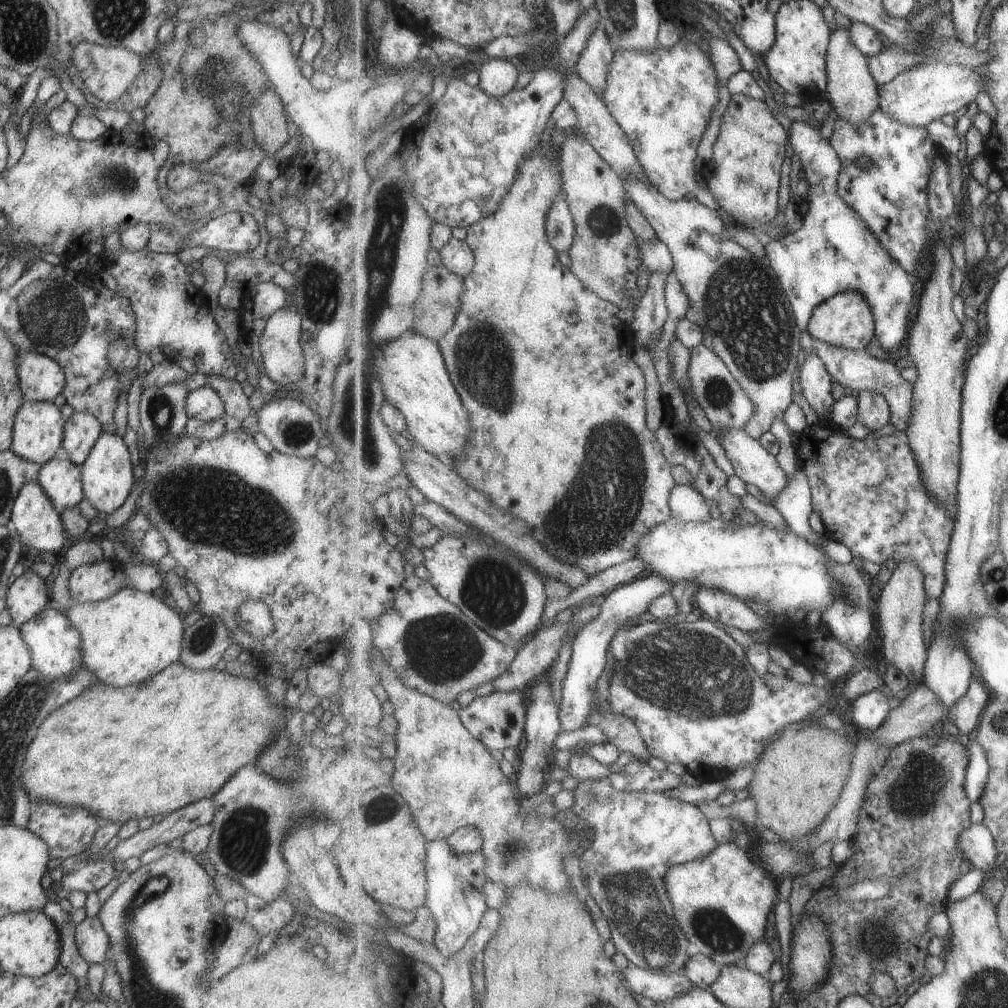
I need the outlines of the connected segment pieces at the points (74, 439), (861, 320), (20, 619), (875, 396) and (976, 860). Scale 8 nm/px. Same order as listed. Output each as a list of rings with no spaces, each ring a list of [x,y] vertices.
[[[74,412],[66,419],[61,446],[73,464],[82,464],[101,434],[99,421],[88,412]]]
[[[843,291],[817,306],[808,324],[814,339],[854,351],[865,351],[876,336],[876,318],[868,300],[857,291]]]
[[[26,567],[7,589],[6,609],[19,627],[48,606],[44,580]]]
[[[876,390],[859,392],[858,405],[860,408],[858,422],[869,430],[877,430],[891,423],[892,410],[882,392]]]
[[[973,823],[960,834],[960,849],[971,859],[977,869],[986,873],[988,878],[998,873],[995,855],[998,850],[993,833],[983,823]]]

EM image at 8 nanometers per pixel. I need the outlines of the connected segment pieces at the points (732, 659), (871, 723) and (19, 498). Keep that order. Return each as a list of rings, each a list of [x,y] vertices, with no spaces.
[[[679,618],[675,621],[655,620],[653,622],[641,623],[631,627],[630,629],[619,629],[615,638],[610,644],[610,651],[615,659],[614,672],[609,679],[609,704],[614,711],[628,716],[635,721],[640,728],[640,733],[644,736],[645,742],[648,744],[651,755],[659,757],[667,764],[679,763],[687,767],[689,773],[695,776],[701,783],[709,781],[720,781],[723,778],[733,774],[742,766],[747,766],[762,756],[762,750],[765,750],[766,740],[773,736],[776,732],[780,732],[783,736],[791,726],[796,725],[800,721],[807,722],[812,720],[814,716],[825,712],[826,702],[829,702],[831,694],[829,694],[830,686],[817,688],[813,684],[799,684],[795,680],[787,676],[777,676],[767,674],[761,677],[755,670],[754,666],[748,661],[747,648],[741,646],[726,630],[723,625],[713,620],[698,618],[695,622],[688,622]]]
[[[884,688],[860,696],[851,705],[853,721],[860,728],[870,731],[876,731],[888,719],[893,709]]]
[[[38,479],[25,481],[12,504],[10,527],[19,535],[22,544],[35,548],[39,552],[55,553],[59,551],[67,537],[60,514],[42,490]]]

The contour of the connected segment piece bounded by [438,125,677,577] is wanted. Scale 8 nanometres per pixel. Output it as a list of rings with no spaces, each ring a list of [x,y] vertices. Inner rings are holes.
[[[549,125],[543,134],[543,140],[541,146],[536,148],[536,151],[532,152],[530,157],[527,157],[524,160],[524,163],[520,164],[520,175],[517,177],[515,184],[509,189],[507,196],[504,198],[503,203],[499,207],[499,210],[495,214],[486,216],[482,218],[479,222],[472,224],[467,228],[467,235],[465,240],[469,243],[469,246],[473,249],[473,252],[476,256],[476,263],[473,267],[473,272],[470,272],[464,278],[464,287],[465,290],[460,296],[462,300],[462,306],[460,308],[458,317],[456,318],[455,324],[451,327],[451,330],[438,341],[441,347],[441,352],[444,354],[444,359],[448,366],[450,376],[452,378],[453,384],[456,386],[457,392],[460,394],[464,405],[468,408],[469,414],[471,416],[472,422],[472,438],[468,440],[468,447],[466,448],[468,455],[463,455],[458,459],[453,459],[448,461],[448,464],[455,467],[467,480],[468,483],[476,488],[478,491],[481,490],[485,493],[485,496],[488,496],[494,505],[497,505],[497,508],[502,508],[505,512],[511,514],[517,518],[521,523],[524,523],[527,528],[532,532],[532,535],[550,552],[553,553],[560,561],[569,563],[570,565],[582,568],[588,575],[595,576],[612,566],[618,565],[619,563],[631,560],[638,555],[638,544],[640,540],[653,528],[657,525],[663,524],[665,521],[668,521],[672,517],[672,508],[669,504],[669,497],[672,494],[673,488],[676,487],[677,481],[673,476],[672,465],[665,456],[663,445],[660,443],[660,440],[657,438],[656,432],[653,432],[647,426],[647,409],[646,409],[646,376],[643,372],[643,369],[640,367],[640,364],[637,364],[634,361],[633,346],[635,346],[635,340],[633,340],[633,330],[631,325],[622,322],[619,320],[619,312],[621,312],[620,306],[601,298],[594,290],[587,288],[581,279],[570,269],[566,268],[559,262],[559,256],[557,256],[556,248],[553,248],[553,245],[549,242],[548,239],[548,229],[547,219],[550,208],[554,205],[554,202],[562,194],[563,188],[563,178],[562,178],[562,167],[561,167],[561,156],[562,146],[564,142],[568,139],[568,134],[566,131],[561,130],[555,125]],[[547,143],[553,143],[557,148],[558,159],[557,161],[551,160],[550,157],[545,156],[544,145]]]

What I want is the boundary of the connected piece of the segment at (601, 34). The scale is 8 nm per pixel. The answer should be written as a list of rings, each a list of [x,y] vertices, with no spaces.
[[[602,20],[598,29],[589,37],[576,68],[600,97],[607,90],[609,69],[616,51]]]

